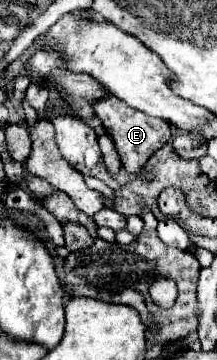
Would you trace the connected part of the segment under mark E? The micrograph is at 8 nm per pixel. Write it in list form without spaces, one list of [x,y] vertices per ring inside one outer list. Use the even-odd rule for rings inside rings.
[[[104,95],[104,97],[96,99],[92,103],[92,109],[94,109],[96,117],[100,119],[100,123],[104,125],[106,133],[110,135],[110,139],[114,141],[116,151],[120,155],[120,161],[122,161],[122,165],[124,165],[124,169],[128,173],[134,173],[134,175],[142,173],[142,167],[146,165],[150,155],[172,139],[170,123],[166,123],[164,119],[156,119],[156,117],[150,117],[150,115],[144,115],[142,111],[132,109],[130,105],[126,105],[124,101],[120,101],[114,95]]]

